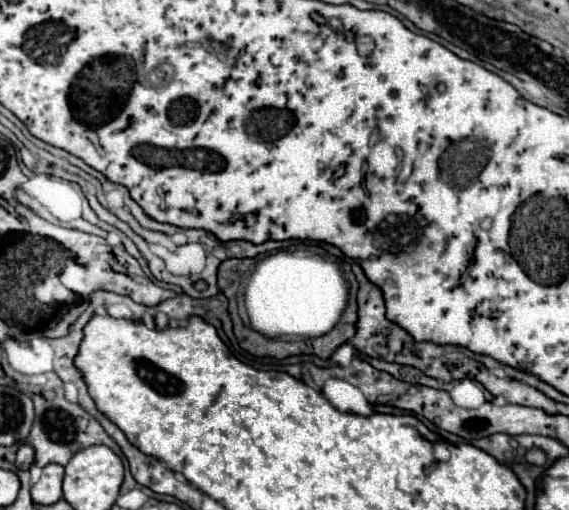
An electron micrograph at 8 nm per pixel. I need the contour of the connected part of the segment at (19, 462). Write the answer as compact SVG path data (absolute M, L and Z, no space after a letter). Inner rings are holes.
M22 444L16 452L16 468L20 470L28 470L32 464L34 464L34 450L30 444Z

